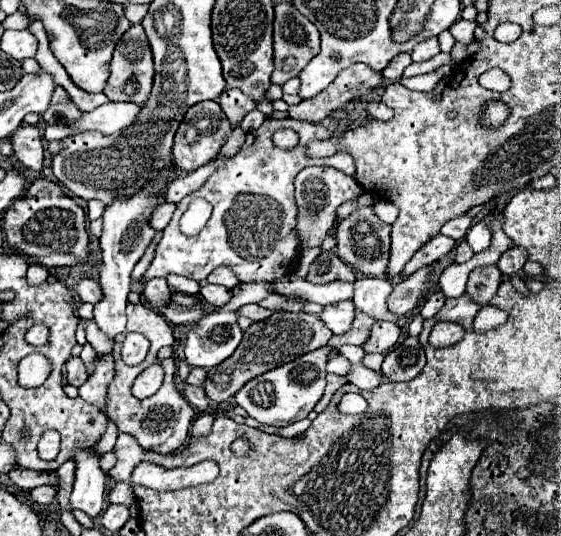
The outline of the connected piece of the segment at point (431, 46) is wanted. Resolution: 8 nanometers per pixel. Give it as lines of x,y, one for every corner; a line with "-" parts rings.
427,38
425,42
421,42
417,46
417,50
413,50
411,58
413,58
413,62
425,62
425,60
433,58
435,54
439,54
439,40
437,38

